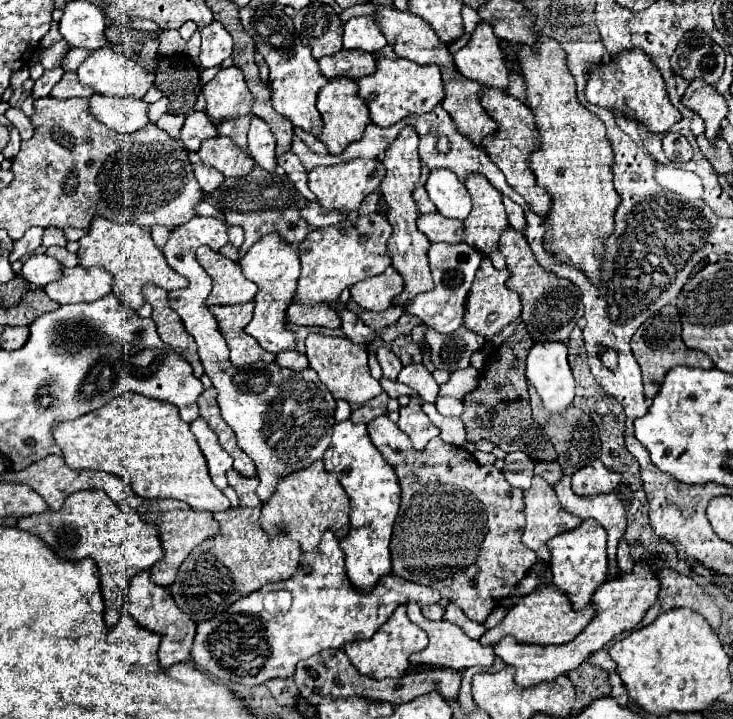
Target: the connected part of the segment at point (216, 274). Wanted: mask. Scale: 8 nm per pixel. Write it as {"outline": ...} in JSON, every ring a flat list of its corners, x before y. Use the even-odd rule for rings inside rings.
{"outline":[[209,246,197,248,197,260,213,280,213,290,205,302,207,306,237,306,255,298,257,286,243,276,237,262,221,252,213,252]]}

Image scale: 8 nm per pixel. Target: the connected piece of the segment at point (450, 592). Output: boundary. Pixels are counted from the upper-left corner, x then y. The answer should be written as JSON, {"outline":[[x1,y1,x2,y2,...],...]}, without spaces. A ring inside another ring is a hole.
{"outline":[[387,416,371,420,367,432,381,456,393,466,403,494,391,538,393,574,441,592,441,596,459,606,469,620,483,624,491,610,511,594,527,570,537,562,537,554,521,542,525,526,523,492,513,488,503,478,503,472,493,464,479,466,473,454,465,448,445,444,441,438,433,438,423,452,417,452,411,446,409,436,403,434]]}

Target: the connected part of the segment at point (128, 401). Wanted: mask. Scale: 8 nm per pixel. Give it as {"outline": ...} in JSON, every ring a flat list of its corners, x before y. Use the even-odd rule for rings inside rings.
{"outline":[[125,392,105,404,99,410,93,410,85,416,79,416,77,420,59,422,53,428,53,438,63,450,63,458,69,468,73,470,103,470,117,474,127,480,141,498,175,498,185,504,189,504,193,510,209,510,219,512,229,508,227,496,215,488,215,484,209,480,209,470,205,464,205,456,189,430,189,424,181,420,179,410,173,404,159,402,153,398,147,398,137,392]]}

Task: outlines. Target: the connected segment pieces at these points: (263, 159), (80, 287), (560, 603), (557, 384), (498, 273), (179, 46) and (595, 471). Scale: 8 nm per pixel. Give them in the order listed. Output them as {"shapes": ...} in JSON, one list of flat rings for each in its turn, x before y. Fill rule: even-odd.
{"shapes":[[[253,118,251,120,247,152,267,172,273,172,275,170,275,166,277,166,277,158,275,158,275,138,273,138,269,126,261,118]],[[65,268,65,276,43,288,59,304,95,302,113,290,113,276,103,268]],[[547,586,547,588,541,588,537,592,523,596,521,602,507,612,503,622,497,624,495,628,487,630,479,638,479,642,483,646,495,646,505,636,513,636,519,644,535,644,535,646,565,644,565,642,571,642,577,634,581,634,585,630,585,626,593,620,593,616,595,616,593,604,587,606,585,610,573,610,573,606,569,604,569,598,561,590,557,590,555,586]],[[535,342,527,356,527,378,535,386,547,410,565,410,575,396,575,380,567,364,565,342]],[[485,256,481,260,481,266,477,270,477,276,475,276,475,282,471,286,471,292,469,292,469,298,467,298,467,312,465,312,465,326,475,330,477,334,481,334,483,338,491,338,493,334,497,334,503,326,507,326,511,320,519,318,521,316,521,300,515,292,511,292,505,282,509,280,509,270,497,270,493,268,491,260],[491,314,497,314,497,320,489,322,489,316]],[[165,30,159,36,158,53,161,56,172,56,183,52,186,41,183,40,178,30]],[[599,460,573,474,573,492,577,496,597,496,613,492,621,482,621,474,607,470]]]}

